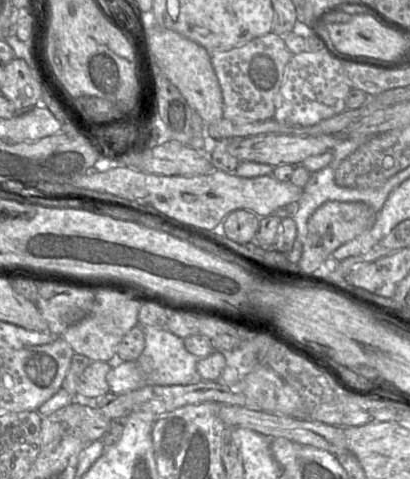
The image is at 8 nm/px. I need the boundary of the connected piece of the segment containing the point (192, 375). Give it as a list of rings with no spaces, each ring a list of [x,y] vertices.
[[[141,326],[145,335],[145,347],[136,362],[148,384],[175,386],[201,381],[197,370],[199,358],[187,351],[183,339],[165,327]]]

